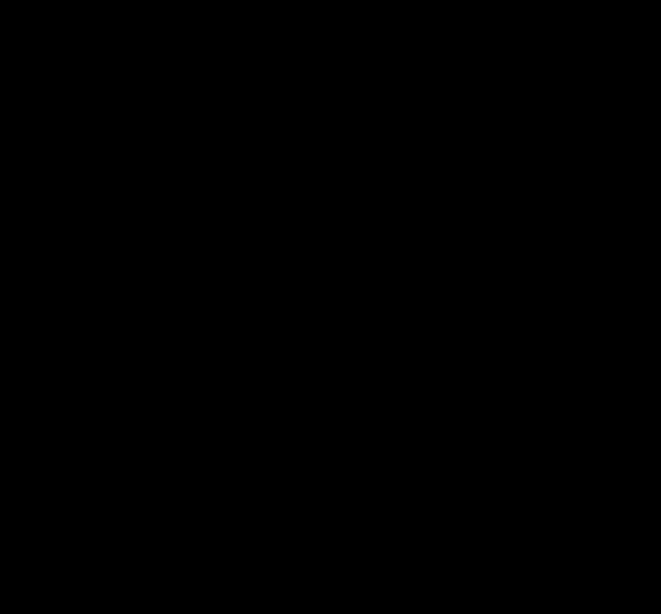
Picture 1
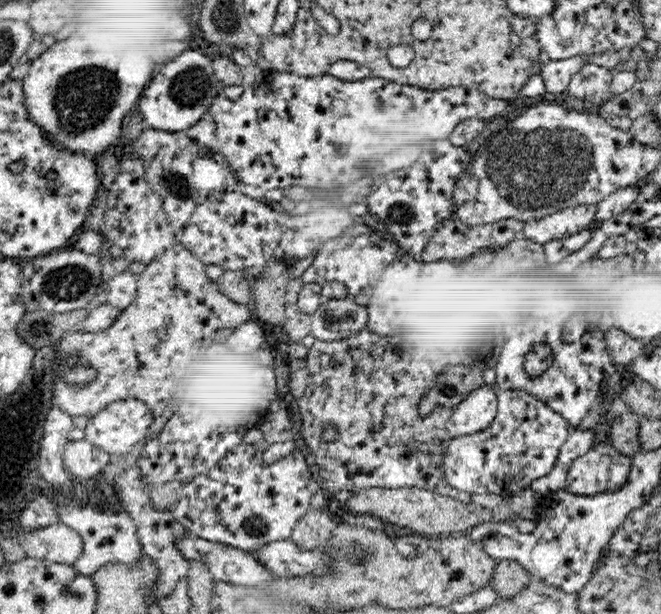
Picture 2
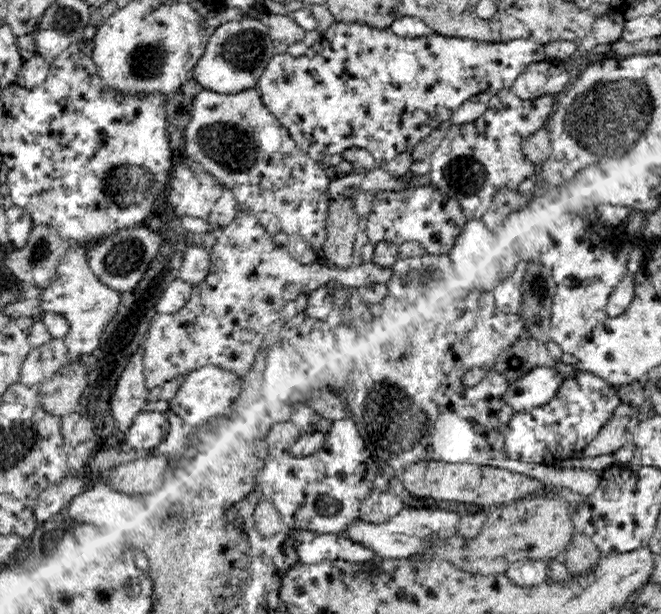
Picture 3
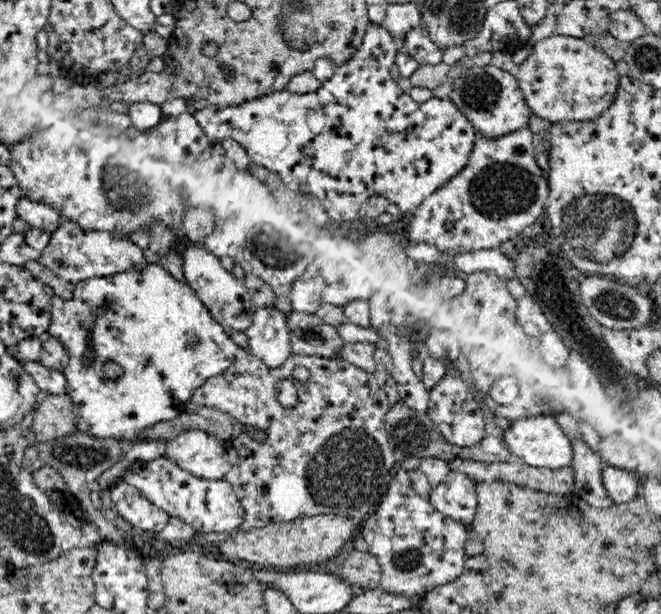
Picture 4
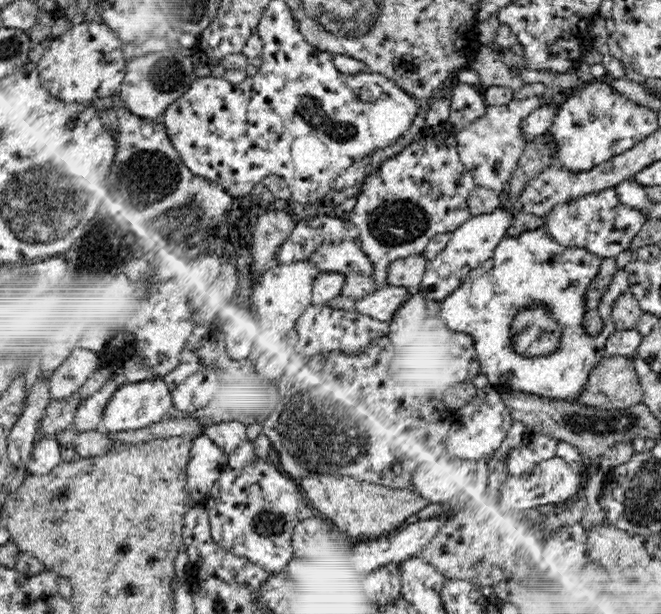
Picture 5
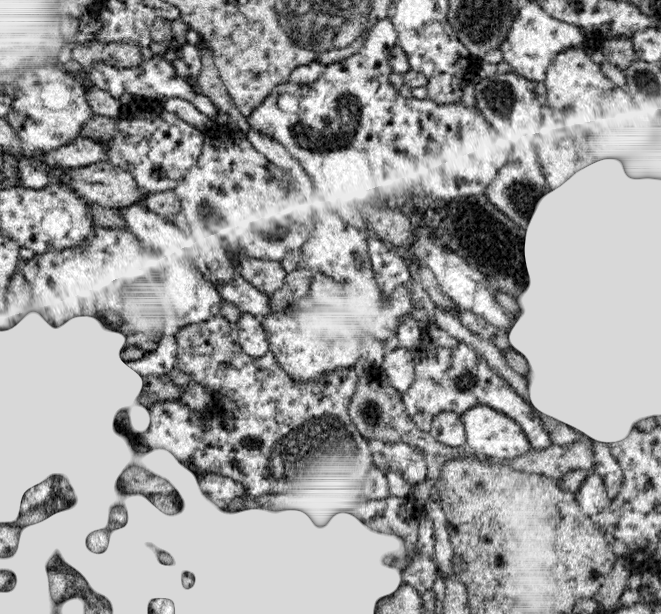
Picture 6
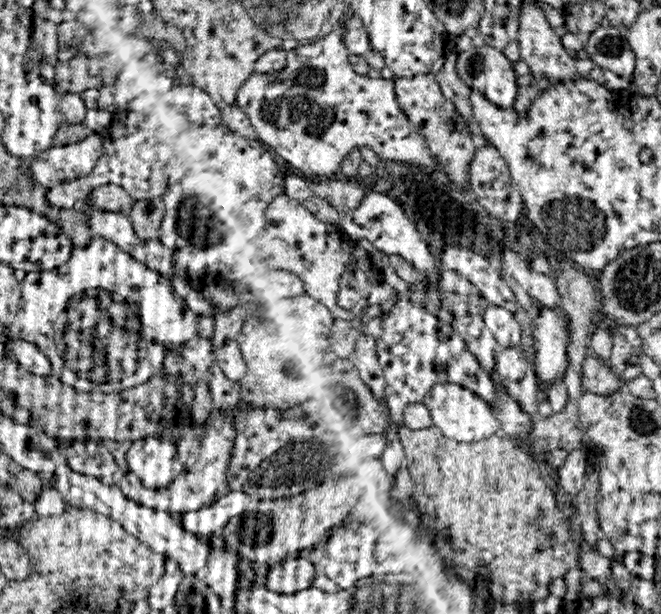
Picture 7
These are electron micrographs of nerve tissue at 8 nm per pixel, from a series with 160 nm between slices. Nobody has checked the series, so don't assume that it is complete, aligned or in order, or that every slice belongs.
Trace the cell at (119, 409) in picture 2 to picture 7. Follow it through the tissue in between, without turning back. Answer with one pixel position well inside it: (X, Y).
(457, 412)

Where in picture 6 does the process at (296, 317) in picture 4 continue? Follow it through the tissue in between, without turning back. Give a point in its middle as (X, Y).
(244, 296)

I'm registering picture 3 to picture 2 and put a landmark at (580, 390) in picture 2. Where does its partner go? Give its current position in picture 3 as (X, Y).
(636, 351)

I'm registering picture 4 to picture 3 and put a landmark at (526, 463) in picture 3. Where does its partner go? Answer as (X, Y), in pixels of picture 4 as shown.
(216, 523)

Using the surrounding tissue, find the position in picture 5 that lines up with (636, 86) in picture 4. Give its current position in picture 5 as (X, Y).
(15, 77)

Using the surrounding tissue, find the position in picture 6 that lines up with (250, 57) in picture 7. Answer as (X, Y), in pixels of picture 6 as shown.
(280, 70)

